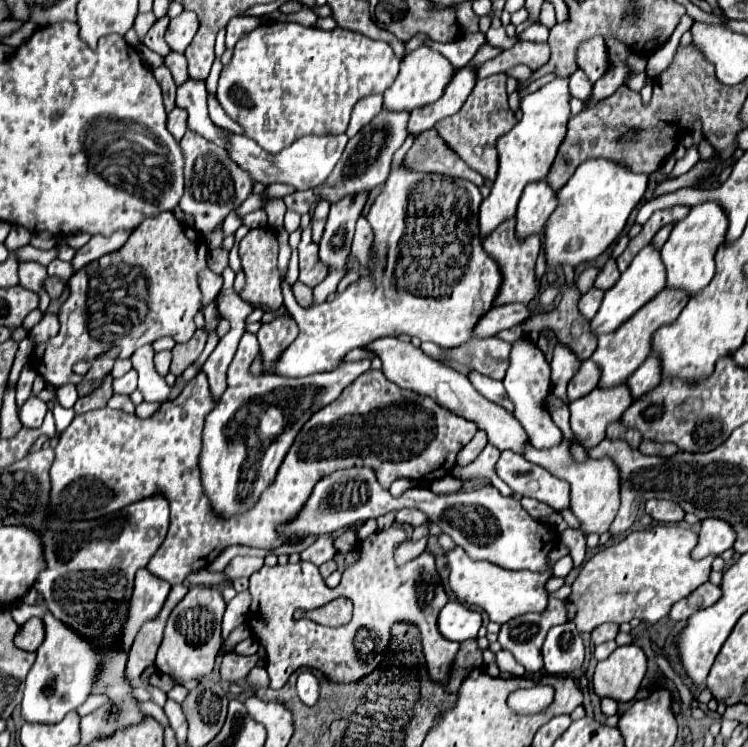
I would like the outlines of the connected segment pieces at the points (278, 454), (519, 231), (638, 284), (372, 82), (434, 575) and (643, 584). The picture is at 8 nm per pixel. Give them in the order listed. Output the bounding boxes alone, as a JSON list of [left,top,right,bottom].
[[200,335,370,517],[516,179,556,239],[592,243,664,335],[216,23,400,153],[246,527,460,689],[564,525,714,633]]

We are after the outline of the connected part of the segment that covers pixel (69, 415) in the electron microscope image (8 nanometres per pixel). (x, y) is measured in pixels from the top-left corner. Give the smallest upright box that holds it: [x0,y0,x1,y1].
[52,401,75,433]

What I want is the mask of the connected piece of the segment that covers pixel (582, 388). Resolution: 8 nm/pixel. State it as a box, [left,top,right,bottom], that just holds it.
[568,361,600,401]

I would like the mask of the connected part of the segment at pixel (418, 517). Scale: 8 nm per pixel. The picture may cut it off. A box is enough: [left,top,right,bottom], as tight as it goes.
[396,509,426,527]

